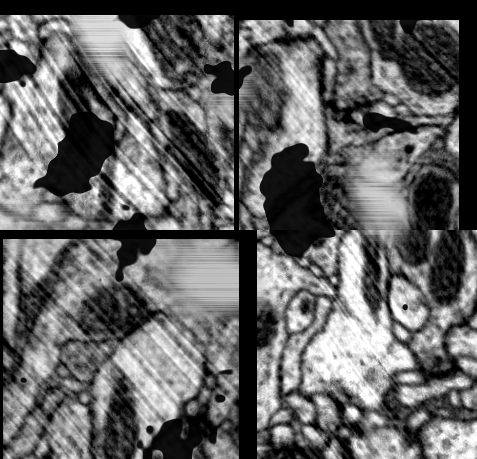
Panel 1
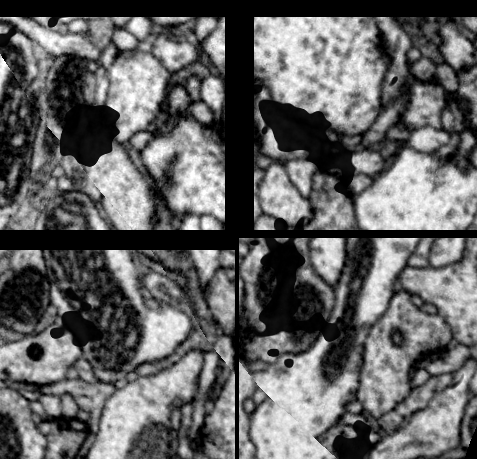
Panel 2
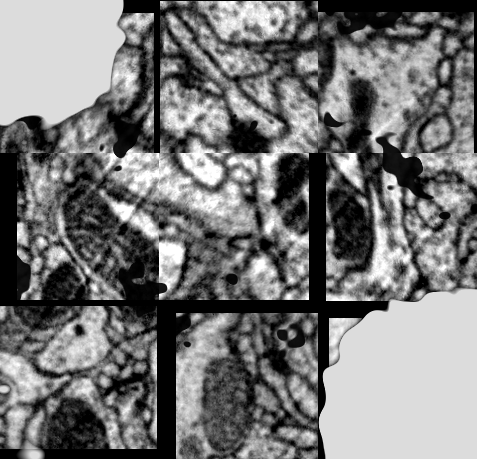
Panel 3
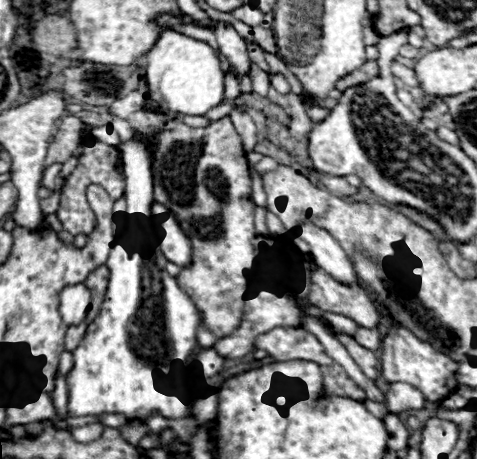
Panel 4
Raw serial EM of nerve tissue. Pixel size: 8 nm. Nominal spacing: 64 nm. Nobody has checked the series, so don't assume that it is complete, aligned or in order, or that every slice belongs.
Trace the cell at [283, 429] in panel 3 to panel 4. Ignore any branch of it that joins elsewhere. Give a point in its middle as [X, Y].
[221, 1]

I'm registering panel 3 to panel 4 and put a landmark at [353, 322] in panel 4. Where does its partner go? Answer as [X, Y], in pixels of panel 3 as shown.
[183, 86]

